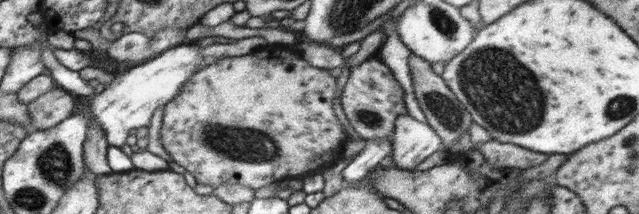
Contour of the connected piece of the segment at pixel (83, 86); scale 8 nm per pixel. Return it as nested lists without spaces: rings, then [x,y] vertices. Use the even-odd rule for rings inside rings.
[[[52,49],[43,50],[43,61],[48,67],[48,74],[56,81],[57,87],[76,97],[91,98],[93,96],[94,89],[79,77],[77,71],[71,71],[62,66]]]

